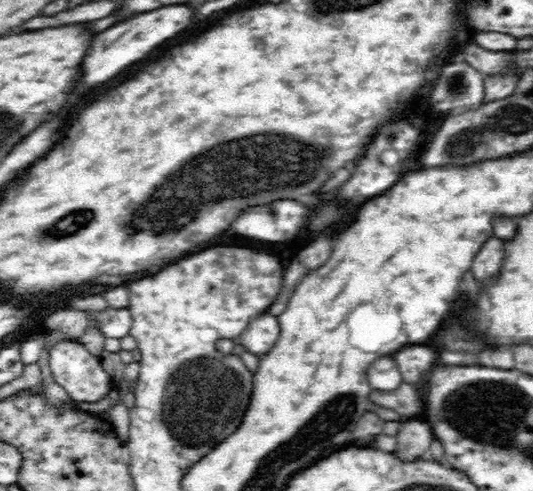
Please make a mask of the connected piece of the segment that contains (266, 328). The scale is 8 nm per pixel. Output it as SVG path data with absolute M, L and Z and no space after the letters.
M263 314L249 322L249 328L239 336L241 346L253 354L263 354L275 344L279 336L279 324L275 316Z

